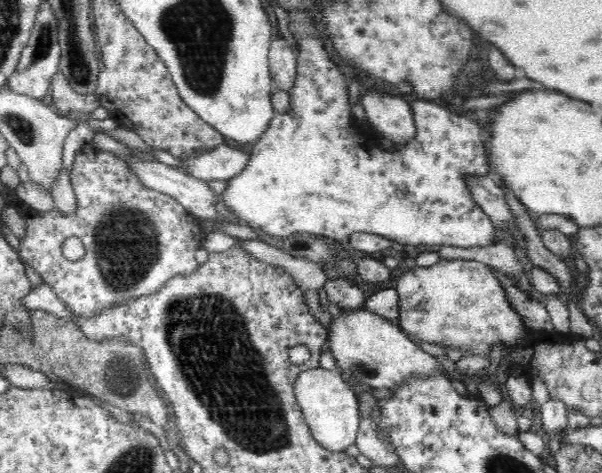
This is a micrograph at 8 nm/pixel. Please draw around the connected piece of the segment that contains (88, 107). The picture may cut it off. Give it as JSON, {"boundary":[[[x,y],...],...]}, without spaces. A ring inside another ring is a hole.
{"boundary":[[[61,72],[51,78],[49,98],[52,106],[58,108],[65,117],[70,113],[90,114],[100,107],[95,94],[79,95],[71,91],[71,85]]]}

